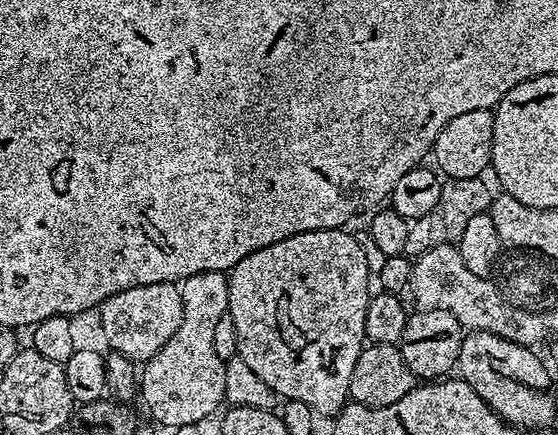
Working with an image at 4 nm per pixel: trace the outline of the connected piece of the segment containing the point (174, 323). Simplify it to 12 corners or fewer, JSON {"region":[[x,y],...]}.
{"region":[[172,281],[111,295],[108,348],[150,361],[183,323]]}

